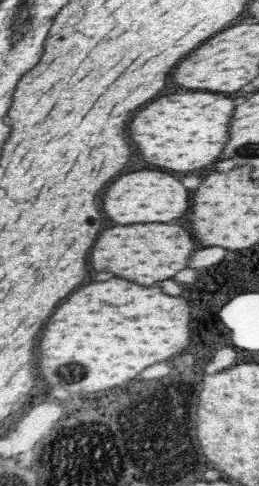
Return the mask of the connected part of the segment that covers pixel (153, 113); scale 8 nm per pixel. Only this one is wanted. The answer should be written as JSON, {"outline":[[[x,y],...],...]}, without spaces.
{"outline":[[[174,93],[160,97],[138,111],[128,125],[128,133],[144,161],[172,171],[194,171],[214,163],[222,153],[228,143],[232,109],[232,99],[220,97],[218,93]]]}

